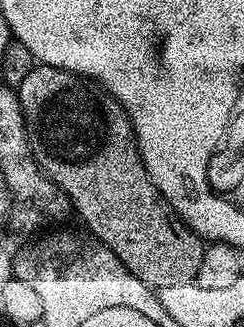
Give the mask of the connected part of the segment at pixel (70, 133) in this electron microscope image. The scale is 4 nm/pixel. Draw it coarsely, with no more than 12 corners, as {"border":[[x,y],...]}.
{"border":[[41,64],[16,86],[38,167],[155,291],[203,239],[156,188],[128,112]]}

